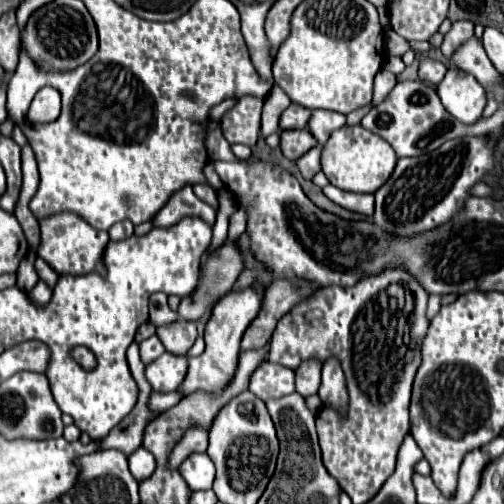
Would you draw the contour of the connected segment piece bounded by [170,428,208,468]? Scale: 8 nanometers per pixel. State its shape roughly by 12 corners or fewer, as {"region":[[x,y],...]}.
{"region":[[190,428],[170,454],[170,468],[178,468],[188,454],[206,452],[208,432]]}

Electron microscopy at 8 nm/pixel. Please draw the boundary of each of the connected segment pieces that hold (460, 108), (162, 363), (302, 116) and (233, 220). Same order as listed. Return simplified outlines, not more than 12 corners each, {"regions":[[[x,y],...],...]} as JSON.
{"regions":[[[450,68],[436,92],[462,124],[482,118],[486,92]],[[164,352],[146,366],[154,392],[174,392],[188,370],[186,356]],[[292,104],[280,116],[280,128],[306,128],[310,110]],[[240,208],[230,216],[230,238],[246,230],[246,208]]]}

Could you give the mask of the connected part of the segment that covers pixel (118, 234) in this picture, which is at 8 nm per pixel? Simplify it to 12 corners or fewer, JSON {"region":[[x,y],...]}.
{"region":[[128,220],[118,222],[110,228],[112,240],[132,236],[134,224]]}

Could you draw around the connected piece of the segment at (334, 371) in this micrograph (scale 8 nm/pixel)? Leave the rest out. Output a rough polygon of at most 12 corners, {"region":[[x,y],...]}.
{"region":[[330,358],[322,366],[318,396],[324,406],[348,404],[344,374]]}

